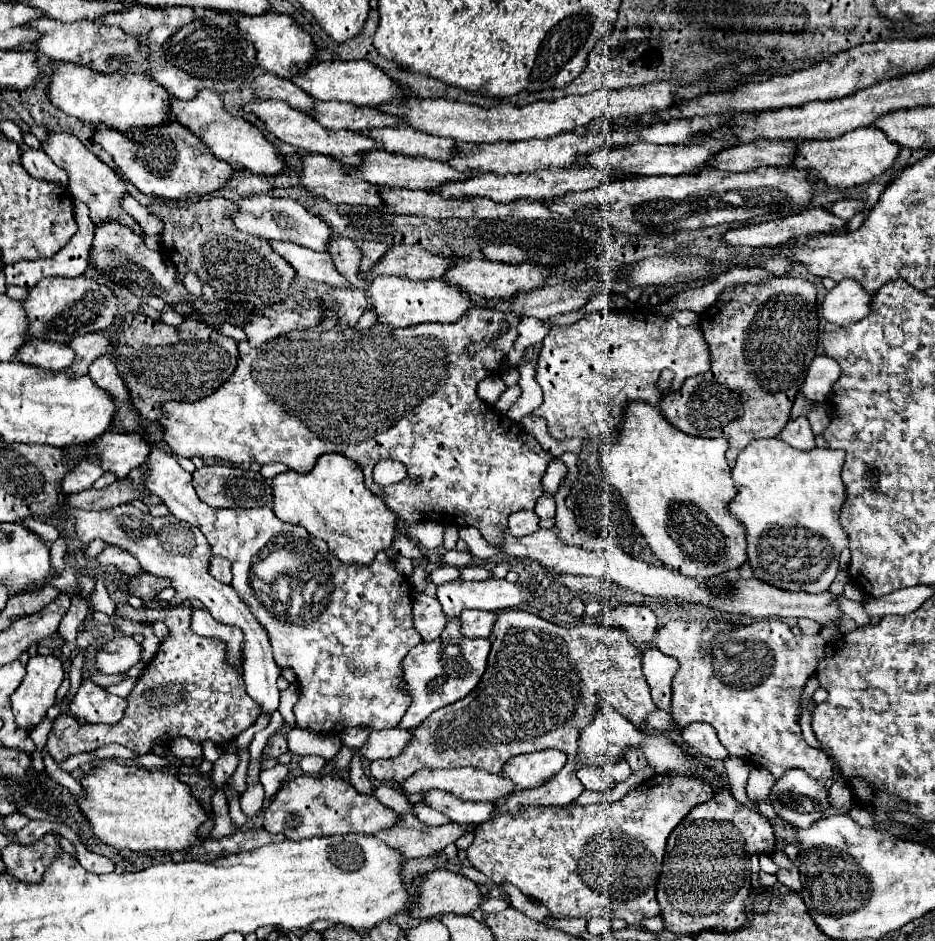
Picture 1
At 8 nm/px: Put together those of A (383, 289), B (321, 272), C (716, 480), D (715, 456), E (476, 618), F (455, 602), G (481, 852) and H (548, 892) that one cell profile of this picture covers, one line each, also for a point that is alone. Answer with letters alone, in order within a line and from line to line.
A
B
C D
E
F
G H

